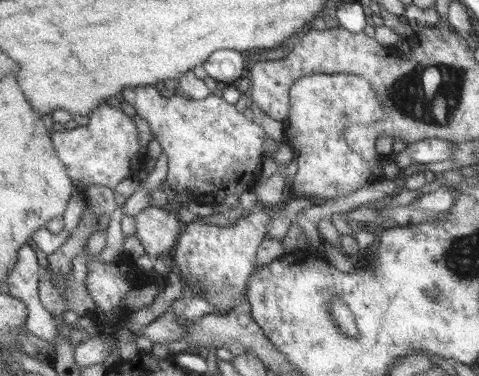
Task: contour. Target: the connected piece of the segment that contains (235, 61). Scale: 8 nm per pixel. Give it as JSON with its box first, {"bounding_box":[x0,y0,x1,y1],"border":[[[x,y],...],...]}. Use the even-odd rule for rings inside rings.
{"bounding_box":[204,50,244,83],"border":[[[218,50],[213,53],[213,58],[204,63],[206,73],[222,83],[238,81],[244,69],[244,55],[234,50]]]}

